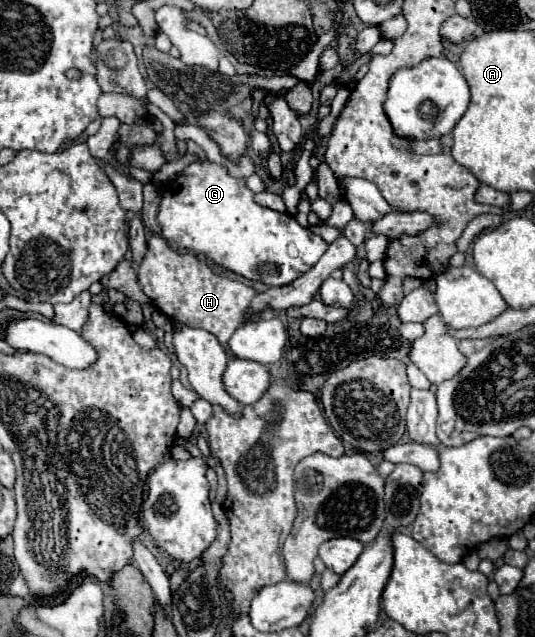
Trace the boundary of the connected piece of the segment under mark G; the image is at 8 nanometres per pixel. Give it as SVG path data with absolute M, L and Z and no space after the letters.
M209 160L193 162L169 186L163 186L159 204L159 224L163 238L177 250L201 252L215 264L225 266L247 280L257 280L267 286L287 286L317 264L317 260L325 254L327 244L311 230L299 226L291 214L263 208L253 200L253 196L255 194L245 186L245 178L229 176L225 166Z

